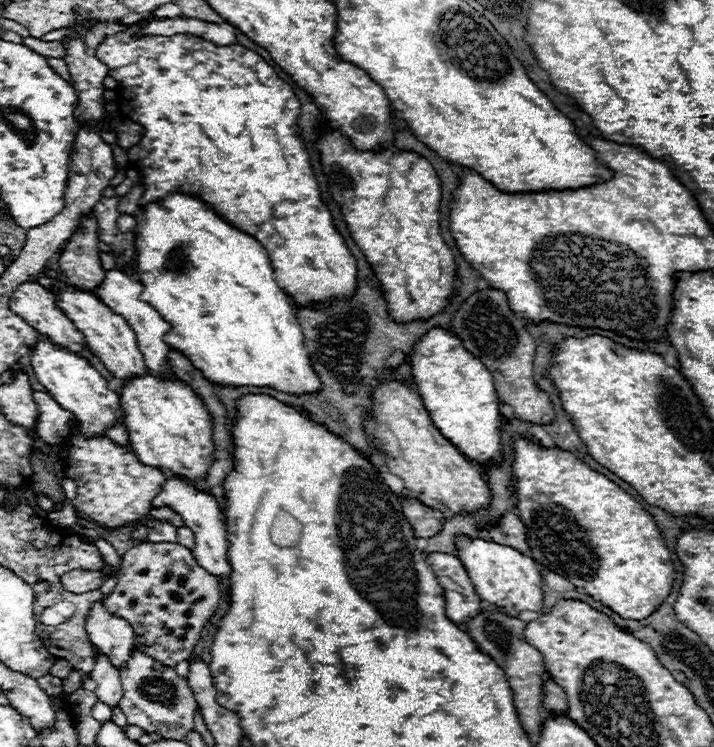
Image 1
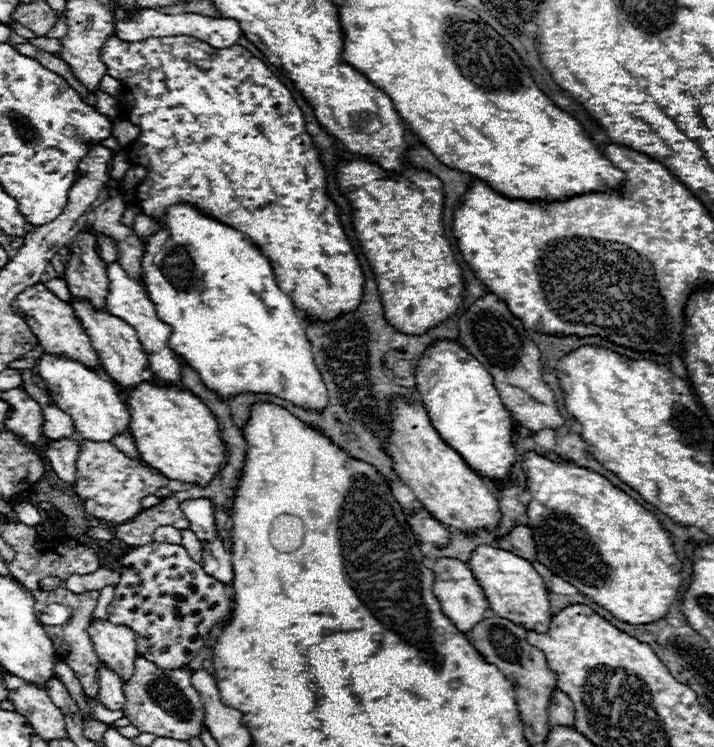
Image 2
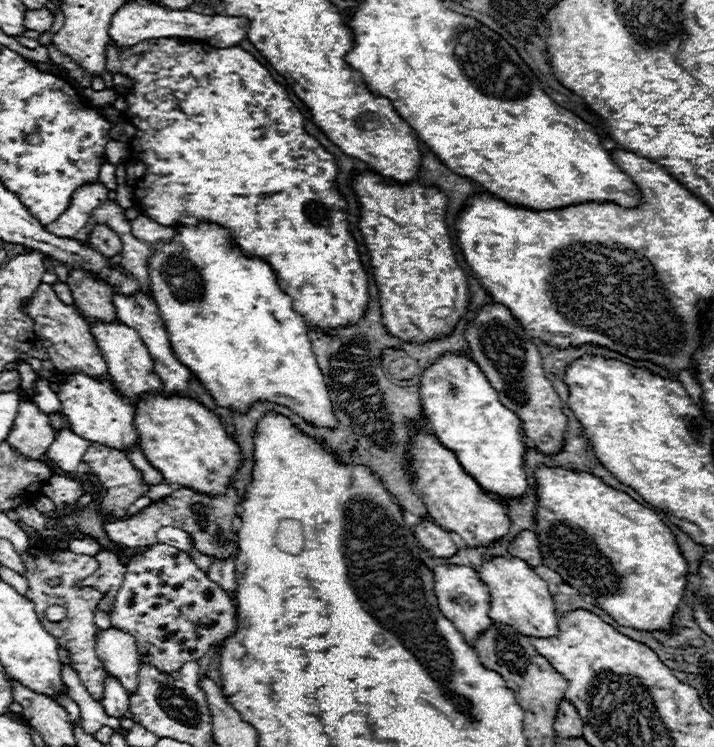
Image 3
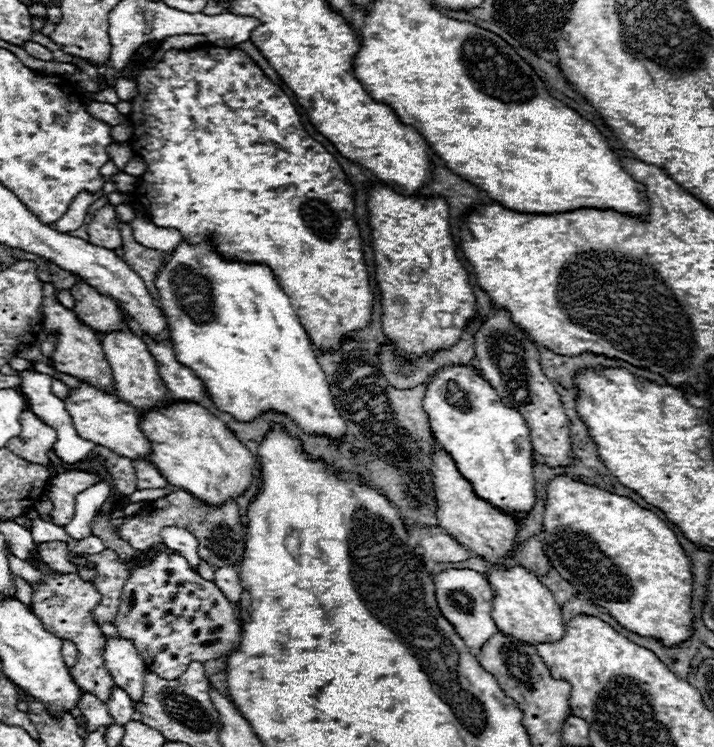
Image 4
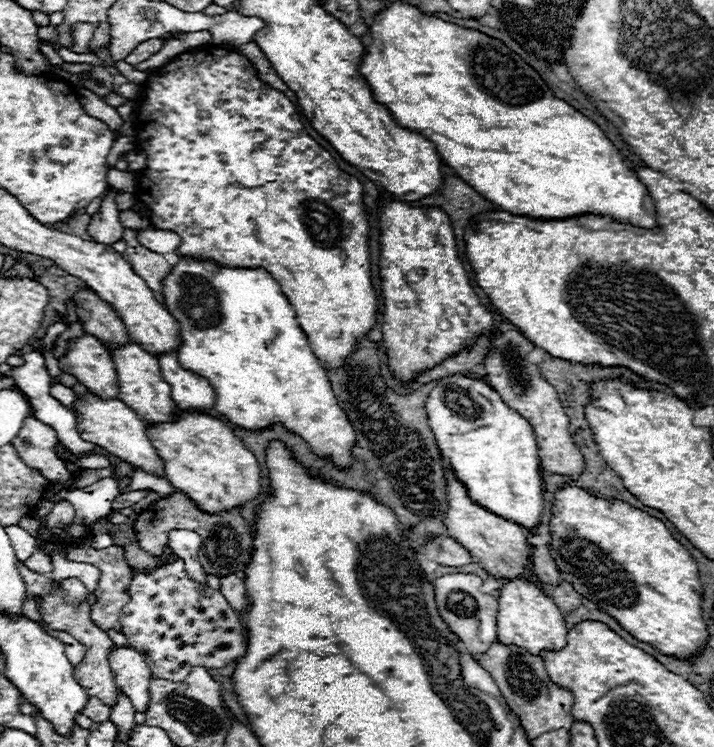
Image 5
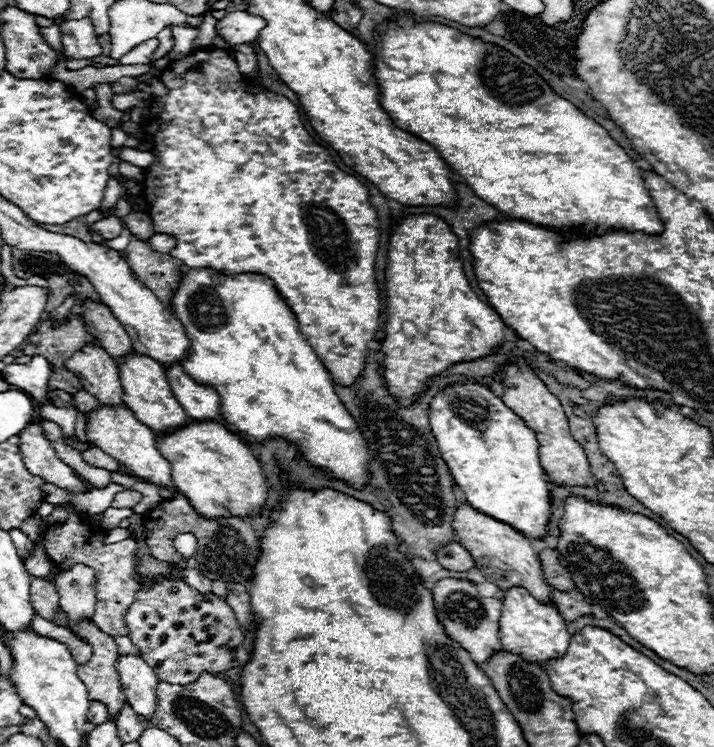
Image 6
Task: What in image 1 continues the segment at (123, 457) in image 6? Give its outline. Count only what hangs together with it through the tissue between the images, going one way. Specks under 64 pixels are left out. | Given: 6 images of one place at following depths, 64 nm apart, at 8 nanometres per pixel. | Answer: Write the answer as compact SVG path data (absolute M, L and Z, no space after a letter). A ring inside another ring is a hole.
M38 338L32 350L30 364L38 382L64 410L74 414L86 436L104 436L108 428L122 422L120 394L108 388L108 382L88 364L86 358L76 356L74 352L68 352L64 348L56 348L48 338Z

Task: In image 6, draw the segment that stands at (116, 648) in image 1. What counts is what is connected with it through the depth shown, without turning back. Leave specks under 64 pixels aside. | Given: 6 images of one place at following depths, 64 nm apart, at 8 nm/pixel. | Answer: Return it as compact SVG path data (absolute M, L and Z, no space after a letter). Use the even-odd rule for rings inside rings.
M120 656L116 670L120 674L120 686L126 702L130 702L134 712L150 720L158 706L156 688L160 678L140 656Z

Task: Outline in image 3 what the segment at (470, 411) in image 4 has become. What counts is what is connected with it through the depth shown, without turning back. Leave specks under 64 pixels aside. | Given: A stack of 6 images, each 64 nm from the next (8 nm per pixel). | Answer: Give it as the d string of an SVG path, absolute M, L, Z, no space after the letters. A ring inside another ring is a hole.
M446 354L440 360L436 360L424 374L420 382L420 396L424 406L424 416L428 420L428 428L438 436L438 442L446 448L450 448L464 470L468 470L474 480L478 480L478 486L492 494L496 500L520 500L522 494L528 492L528 476L524 470L524 430L522 420L510 412L506 406L502 406L498 392L490 386L484 372L478 368L478 364L472 358L466 356L454 356Z

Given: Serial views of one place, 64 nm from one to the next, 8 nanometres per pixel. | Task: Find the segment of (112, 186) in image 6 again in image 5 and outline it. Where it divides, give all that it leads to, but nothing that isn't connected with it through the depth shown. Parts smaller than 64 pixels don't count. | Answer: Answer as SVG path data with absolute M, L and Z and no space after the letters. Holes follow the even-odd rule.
M110 186L106 198L102 200L102 206L100 206L98 214L94 214L90 224L88 224L88 234L96 242L112 244L112 242L120 240L122 234L124 234L124 226L118 220L120 210L116 206L116 194L118 194L118 190Z

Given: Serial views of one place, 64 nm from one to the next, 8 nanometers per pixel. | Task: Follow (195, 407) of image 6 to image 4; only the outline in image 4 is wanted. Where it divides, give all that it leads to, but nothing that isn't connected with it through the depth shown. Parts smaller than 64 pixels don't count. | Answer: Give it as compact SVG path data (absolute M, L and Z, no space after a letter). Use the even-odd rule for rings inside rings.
M146 336L146 344L150 352L154 352L154 358L158 360L158 374L162 376L162 382L168 386L172 400L198 404L202 398L208 398L208 390L204 382L190 368L182 366L176 360L170 344L154 342L148 336Z

